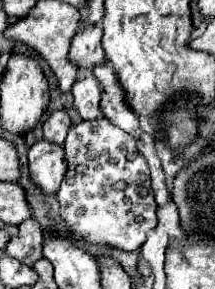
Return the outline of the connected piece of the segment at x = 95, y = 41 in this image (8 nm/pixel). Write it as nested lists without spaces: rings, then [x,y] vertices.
[[[83,22],[79,32],[71,42],[69,58],[79,64],[83,70],[93,70],[97,64],[105,62],[105,50],[101,46],[103,28],[99,24]]]

